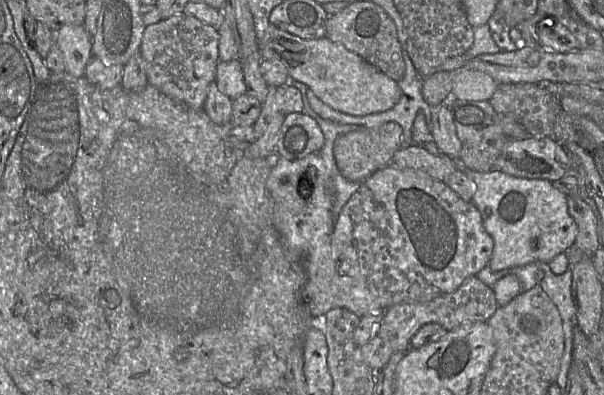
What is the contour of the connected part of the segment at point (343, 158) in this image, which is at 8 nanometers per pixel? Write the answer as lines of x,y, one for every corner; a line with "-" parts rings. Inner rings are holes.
388,122
375,127
360,126
344,134
334,143
336,167
351,182
361,183
373,173
392,163
394,154
402,148
402,128
395,122

